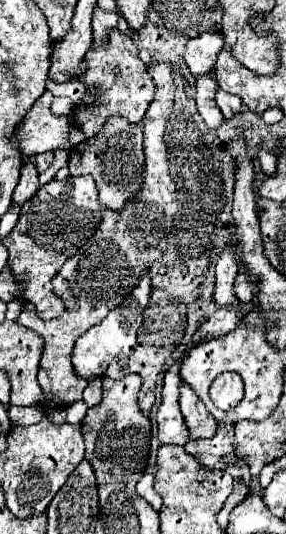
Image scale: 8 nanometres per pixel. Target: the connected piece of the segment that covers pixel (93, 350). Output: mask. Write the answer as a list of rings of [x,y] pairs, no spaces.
[[[144,275],[138,283],[138,287],[132,291],[130,299],[126,299],[126,303],[122,303],[120,307],[116,307],[114,311],[110,311],[110,315],[96,327],[92,327],[90,331],[86,331],[86,335],[82,335],[72,351],[72,365],[78,377],[90,381],[90,379],[98,379],[106,373],[108,365],[120,359],[126,359],[134,353],[134,345],[136,345],[136,331],[142,325],[142,311],[148,305],[150,299],[150,279],[148,275]]]

